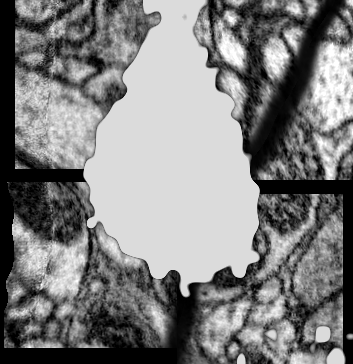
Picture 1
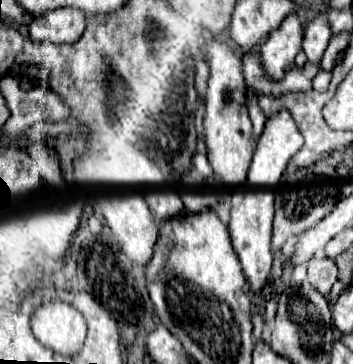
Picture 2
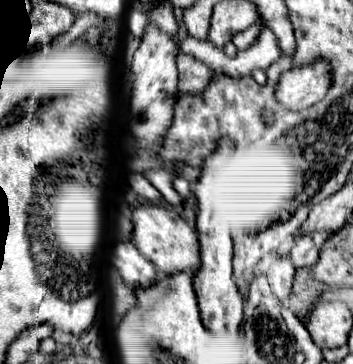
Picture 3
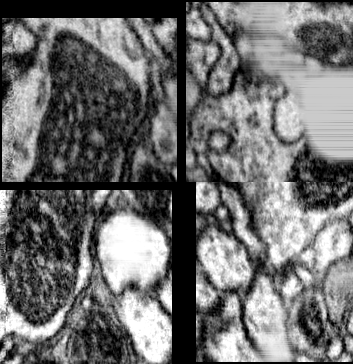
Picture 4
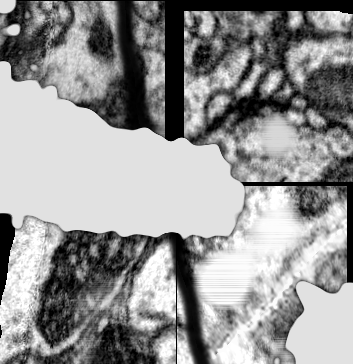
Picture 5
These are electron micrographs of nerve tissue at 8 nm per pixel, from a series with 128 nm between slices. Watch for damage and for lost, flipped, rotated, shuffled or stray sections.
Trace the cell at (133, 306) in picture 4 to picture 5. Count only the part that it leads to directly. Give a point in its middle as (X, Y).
(185, 353)

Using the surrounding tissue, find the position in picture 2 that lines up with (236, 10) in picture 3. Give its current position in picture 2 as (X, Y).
(311, 23)

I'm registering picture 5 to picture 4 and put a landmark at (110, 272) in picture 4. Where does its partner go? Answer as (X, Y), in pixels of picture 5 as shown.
(137, 292)

